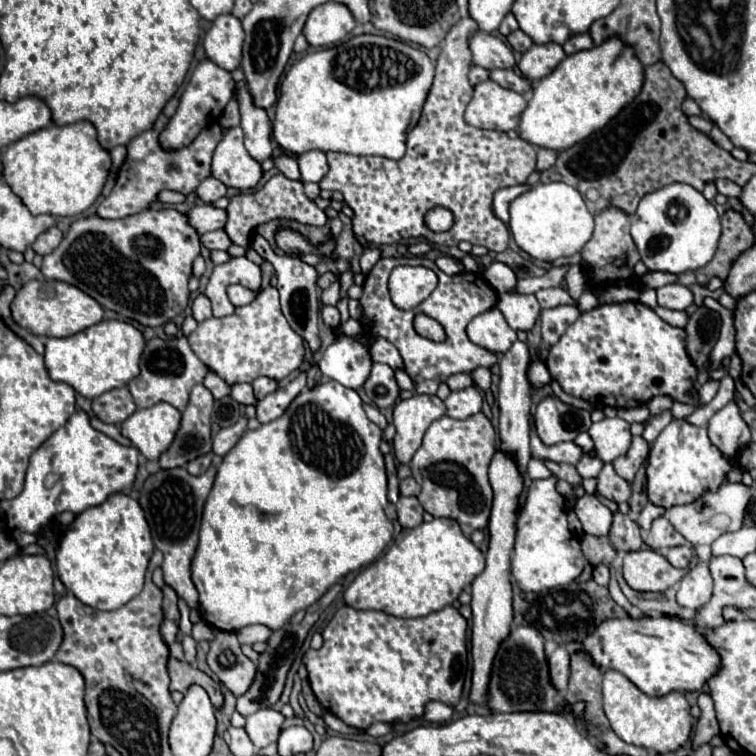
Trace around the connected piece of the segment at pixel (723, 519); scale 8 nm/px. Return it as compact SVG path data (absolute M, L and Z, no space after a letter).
M725 481L715 493L703 493L703 497L695 499L691 505L675 505L667 509L665 517L671 521L675 531L679 531L691 545L697 545L697 543L711 545L723 533L741 529L749 497L751 497L751 489L745 483Z

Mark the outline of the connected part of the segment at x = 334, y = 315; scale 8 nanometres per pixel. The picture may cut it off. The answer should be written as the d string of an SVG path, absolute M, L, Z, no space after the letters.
M323 305L321 307L321 317L323 317L323 323L327 327L335 327L339 323L339 311L337 307L331 307L331 305Z

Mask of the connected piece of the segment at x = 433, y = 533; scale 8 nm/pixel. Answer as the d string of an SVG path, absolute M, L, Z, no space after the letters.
M441 517L415 529L405 529L401 541L363 569L343 597L353 609L375 609L395 617L423 617L451 605L483 569L485 555L463 535L457 521Z

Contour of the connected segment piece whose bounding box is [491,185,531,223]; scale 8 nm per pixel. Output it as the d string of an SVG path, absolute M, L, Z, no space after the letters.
M515 185L515 187L499 189L499 191L493 195L493 203L491 203L491 209L493 209L495 217L501 219L503 223L507 223L507 221L509 221L509 203L511 203L517 195L521 195L521 193L529 191L529 189L531 189L531 187L527 187L527 185Z

